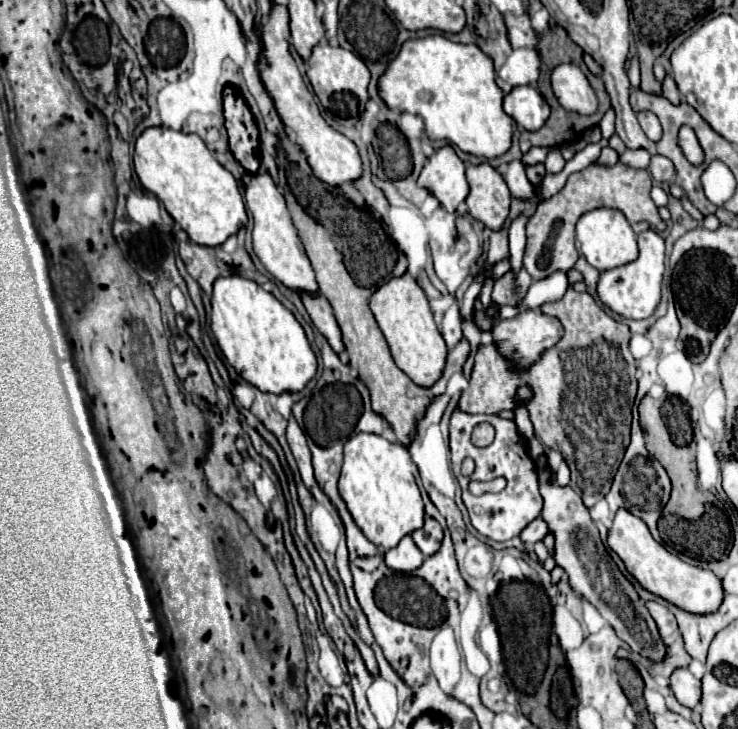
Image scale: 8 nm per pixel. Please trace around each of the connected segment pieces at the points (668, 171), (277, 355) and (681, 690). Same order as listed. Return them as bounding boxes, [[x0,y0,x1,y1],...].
[[648,155,674,183],[212,275,316,393],[670,669,700,707]]

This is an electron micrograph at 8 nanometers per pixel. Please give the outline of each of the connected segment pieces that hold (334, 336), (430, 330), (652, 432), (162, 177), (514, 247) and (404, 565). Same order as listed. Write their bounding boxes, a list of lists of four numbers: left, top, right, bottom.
[[300,293,344,353],[370,273,446,387],[638,395,706,519],[134,127,248,247],[508,197,544,271],[384,535,426,573]]

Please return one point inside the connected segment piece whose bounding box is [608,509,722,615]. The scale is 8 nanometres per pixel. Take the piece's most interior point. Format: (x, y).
(697, 590)

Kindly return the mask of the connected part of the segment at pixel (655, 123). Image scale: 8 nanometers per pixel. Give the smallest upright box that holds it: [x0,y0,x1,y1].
[638,111,662,141]

